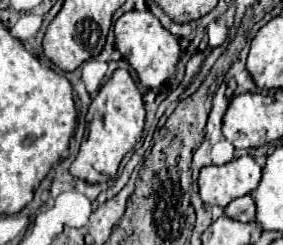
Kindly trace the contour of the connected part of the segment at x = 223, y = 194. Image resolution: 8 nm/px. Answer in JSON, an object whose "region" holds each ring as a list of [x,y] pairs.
{"region":[[[252,156],[234,158],[222,166],[206,166],[200,170],[198,186],[200,198],[210,206],[228,206],[234,198],[246,196],[256,190],[262,168]]]}

